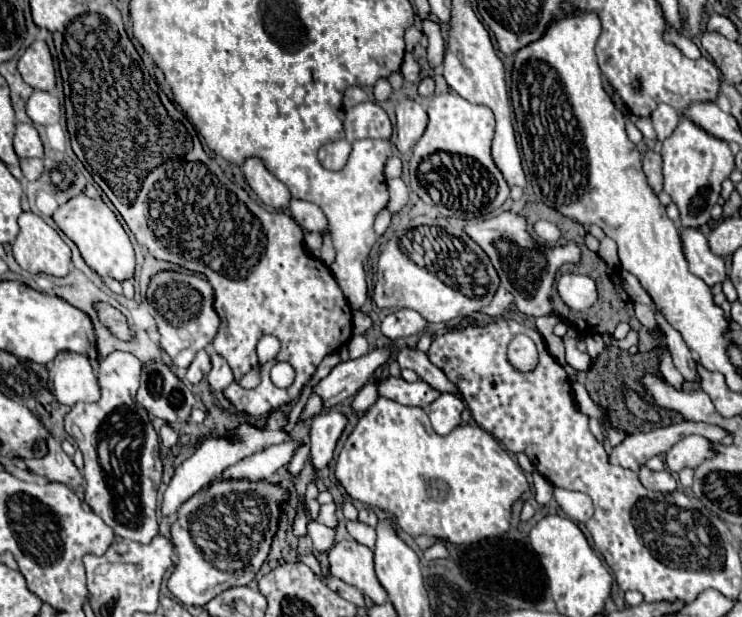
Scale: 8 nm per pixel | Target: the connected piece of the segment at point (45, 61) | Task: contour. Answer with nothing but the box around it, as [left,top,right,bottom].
[19,41,55,91]

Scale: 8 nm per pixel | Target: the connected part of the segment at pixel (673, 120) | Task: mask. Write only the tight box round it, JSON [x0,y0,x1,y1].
[651,103,681,141]

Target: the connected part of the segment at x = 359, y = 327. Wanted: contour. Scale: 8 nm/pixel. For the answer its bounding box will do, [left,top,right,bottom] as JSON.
[353,311,371,335]

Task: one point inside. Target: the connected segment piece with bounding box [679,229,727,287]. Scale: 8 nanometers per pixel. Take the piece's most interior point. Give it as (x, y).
(702, 262)

